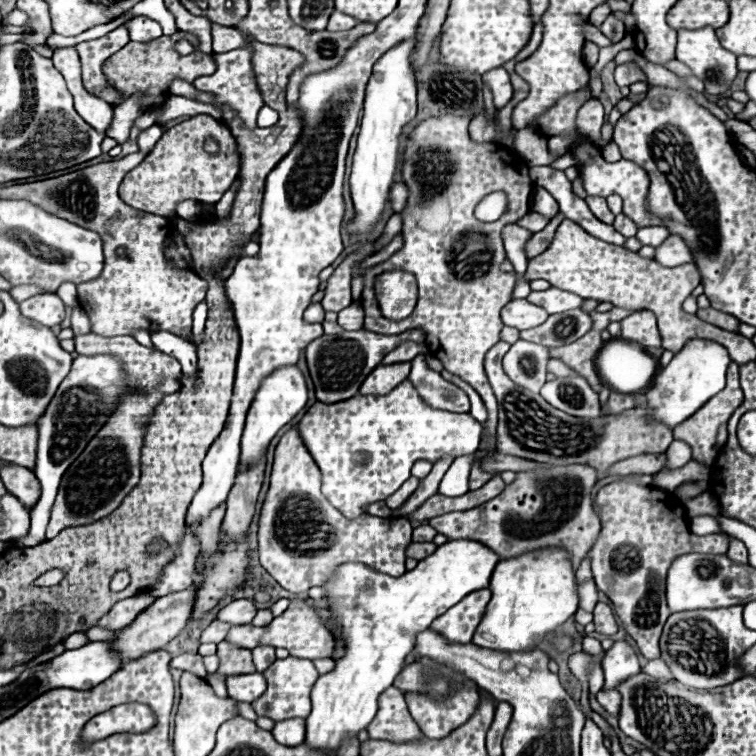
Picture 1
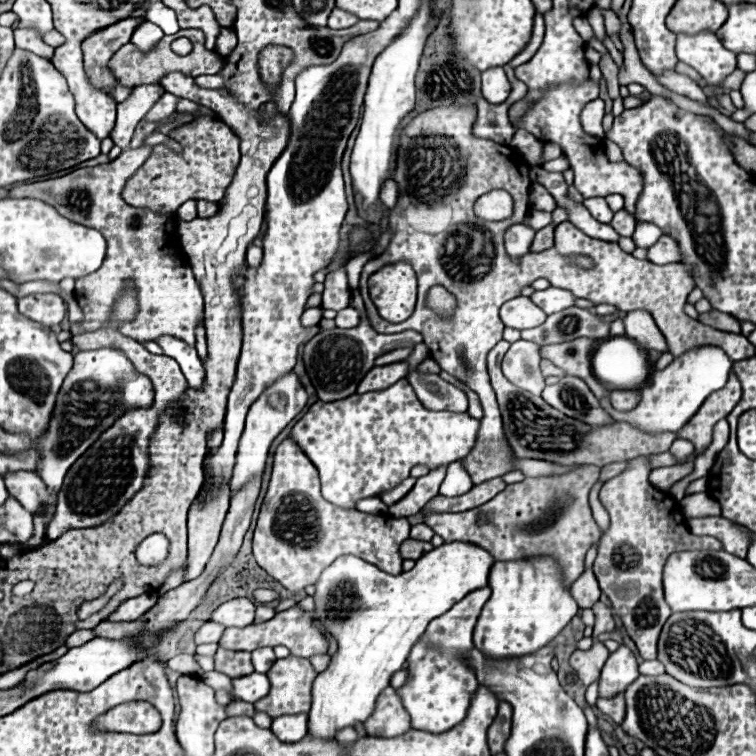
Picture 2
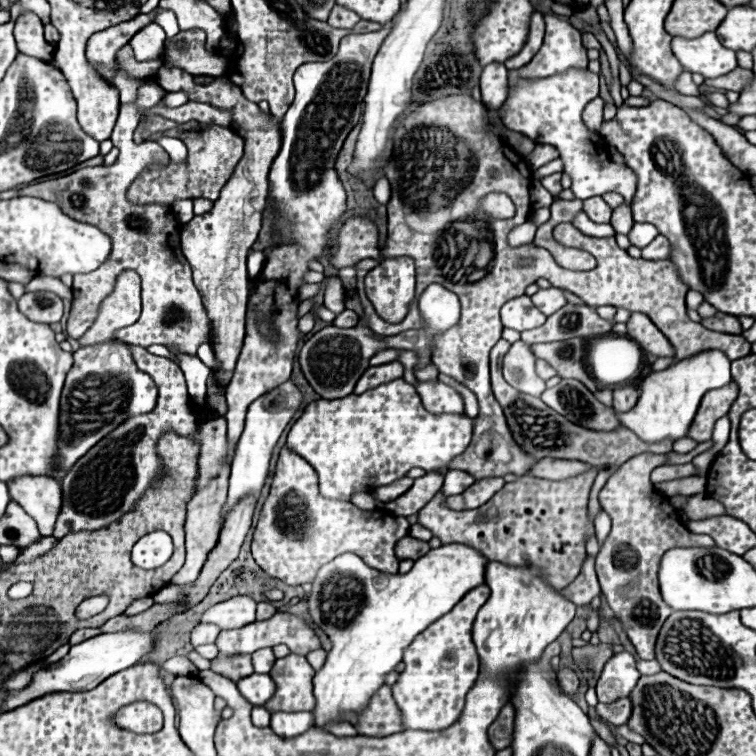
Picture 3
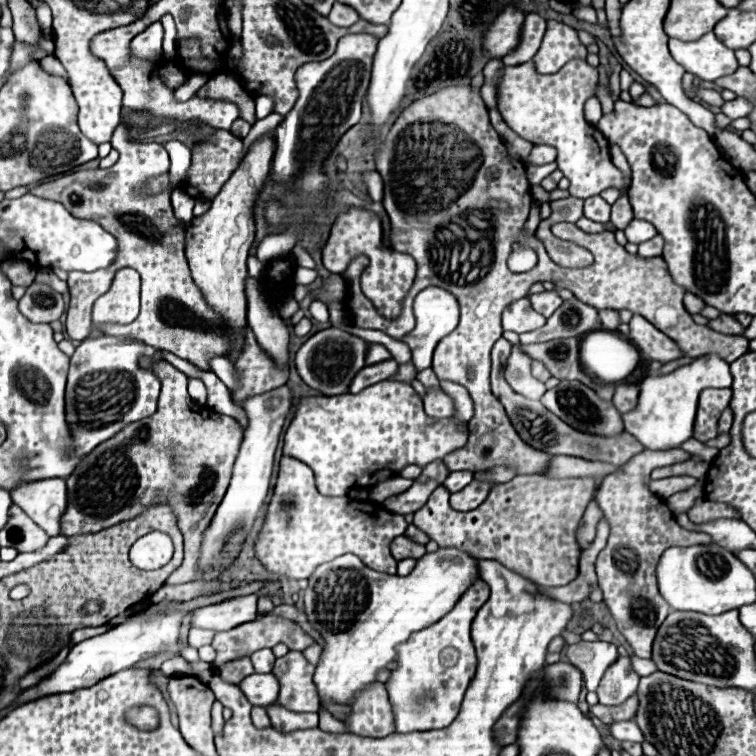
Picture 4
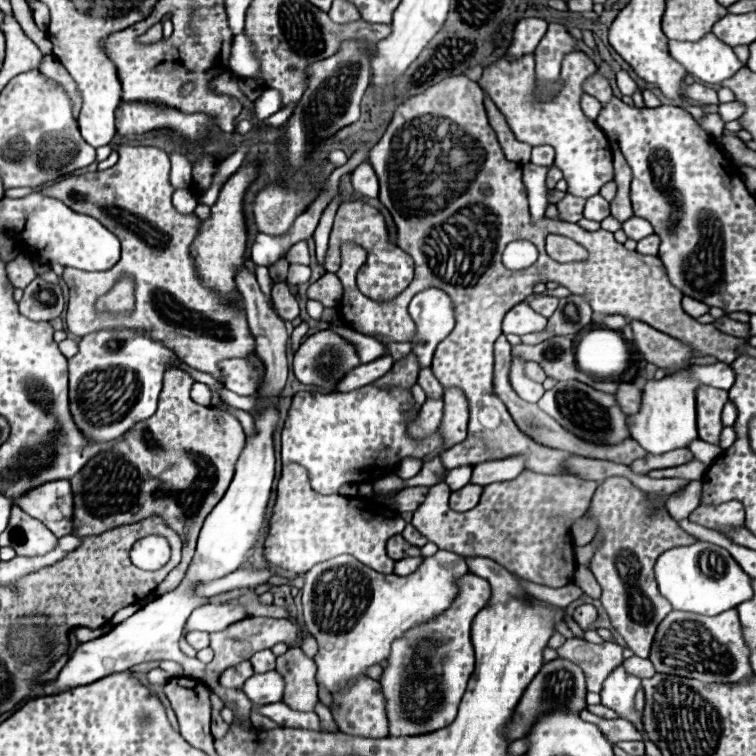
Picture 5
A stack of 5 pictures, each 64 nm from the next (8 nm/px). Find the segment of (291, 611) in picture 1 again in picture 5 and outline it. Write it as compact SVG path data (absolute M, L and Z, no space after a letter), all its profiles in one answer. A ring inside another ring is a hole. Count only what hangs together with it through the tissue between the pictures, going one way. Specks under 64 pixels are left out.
M246 618L246 620L234 622L228 628L210 634L210 648L216 652L216 656L206 666L204 676L200 680L208 688L216 688L218 678L220 678L220 674L224 670L228 670L228 668L232 668L232 666L236 666L236 664L240 664L240 662L244 662L244 660L250 658L250 648L252 648L252 654L256 654L260 650L272 648L278 642L284 642L288 646L294 646L296 640L298 640L298 628L290 620L286 620L286 618Z

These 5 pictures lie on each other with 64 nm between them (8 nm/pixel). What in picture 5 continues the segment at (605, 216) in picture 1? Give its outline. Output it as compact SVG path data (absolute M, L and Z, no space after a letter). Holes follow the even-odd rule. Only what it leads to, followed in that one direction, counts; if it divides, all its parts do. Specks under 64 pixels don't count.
M600 194L588 198L586 208L584 208L584 218L602 222L606 216L610 216L610 202L606 202Z

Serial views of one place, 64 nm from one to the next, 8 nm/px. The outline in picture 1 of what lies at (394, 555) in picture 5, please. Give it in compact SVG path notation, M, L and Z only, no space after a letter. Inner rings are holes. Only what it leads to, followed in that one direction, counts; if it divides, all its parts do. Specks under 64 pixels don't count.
M410 542L406 546L406 556L414 558L414 560L422 560L426 558L430 552L434 552L438 546L434 542Z

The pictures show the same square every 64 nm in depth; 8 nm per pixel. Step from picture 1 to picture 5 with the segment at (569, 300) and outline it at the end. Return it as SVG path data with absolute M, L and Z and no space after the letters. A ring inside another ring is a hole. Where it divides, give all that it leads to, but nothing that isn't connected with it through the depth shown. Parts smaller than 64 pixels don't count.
M538 296L530 302L530 308L546 318L550 318L554 314L556 306L558 306L558 298L552 298L552 296Z

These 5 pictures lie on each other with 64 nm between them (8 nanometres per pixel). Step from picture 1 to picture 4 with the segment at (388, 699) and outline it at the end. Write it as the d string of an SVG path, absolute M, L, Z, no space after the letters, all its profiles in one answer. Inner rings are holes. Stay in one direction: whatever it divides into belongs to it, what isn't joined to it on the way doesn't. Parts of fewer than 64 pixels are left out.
M382 682L368 684L350 700L350 716L344 720L348 732L370 738L384 738L394 732L392 710Z

